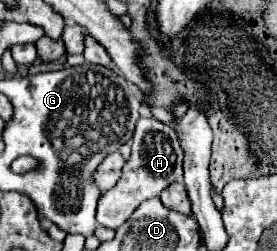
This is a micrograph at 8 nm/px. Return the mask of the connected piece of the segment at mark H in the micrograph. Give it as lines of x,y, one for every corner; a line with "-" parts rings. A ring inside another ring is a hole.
144,117
138,121
132,137
132,153
126,165
122,167
124,179
118,181
110,191
104,191
98,199
98,213
96,221
102,227
118,229
142,201
150,197
158,197
174,181
182,179
182,147
178,135
164,123
156,121
154,117

